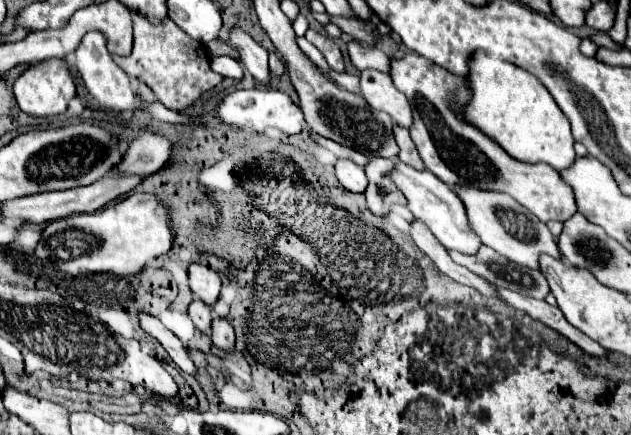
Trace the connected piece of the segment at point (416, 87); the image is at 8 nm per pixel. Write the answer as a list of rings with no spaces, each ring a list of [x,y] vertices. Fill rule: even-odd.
[[[410,52],[402,60],[392,58],[390,78],[394,80],[396,88],[408,96],[414,110],[414,126],[410,130],[412,140],[428,170],[442,182],[452,188],[476,186],[480,190],[506,192],[518,204],[528,208],[540,222],[566,222],[578,210],[574,190],[560,178],[556,168],[548,164],[518,162],[496,146],[496,142],[480,134],[480,130],[456,118],[450,106],[462,106],[470,98],[462,76],[454,76],[434,62],[418,58],[418,54]]]

